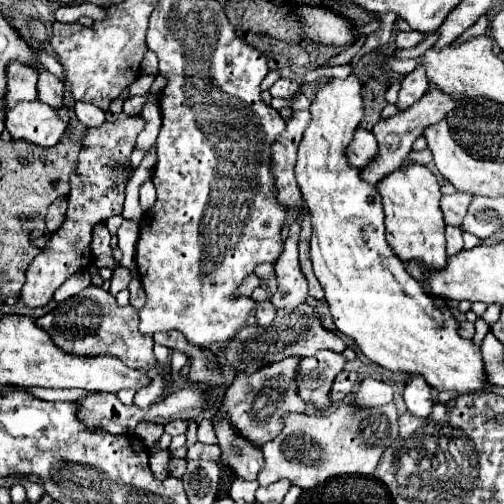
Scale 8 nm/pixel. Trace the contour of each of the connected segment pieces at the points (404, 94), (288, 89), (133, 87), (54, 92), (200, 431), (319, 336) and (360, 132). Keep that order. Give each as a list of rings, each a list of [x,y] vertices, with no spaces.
[[[417,65],[403,79],[403,85],[401,85],[401,91],[399,91],[399,99],[397,99],[397,107],[405,109],[405,107],[411,107],[413,103],[417,103],[425,95],[427,85],[429,85],[429,79],[425,75],[425,67]]]
[[[279,79],[269,91],[271,91],[271,95],[273,97],[283,97],[283,99],[287,99],[287,97],[291,97],[295,91],[297,91],[297,83],[293,81],[293,79]]]
[[[141,75],[139,79],[135,79],[135,81],[129,85],[129,97],[133,97],[133,95],[147,95],[151,83],[153,83],[153,77]]]
[[[39,71],[39,81],[37,81],[37,97],[43,103],[49,103],[51,107],[63,107],[63,81],[59,81],[53,73]]]
[[[203,419],[197,427],[197,441],[201,443],[215,443],[215,431],[213,431],[213,423],[209,419]]]
[[[303,303],[301,307],[295,307],[293,311],[279,309],[273,323],[267,325],[265,329],[261,325],[245,325],[237,333],[237,337],[233,337],[229,341],[229,345],[225,347],[225,359],[237,371],[255,371],[255,369],[263,367],[265,363],[275,363],[289,355],[311,357],[321,349],[331,349],[331,351],[343,353],[347,349],[347,345],[341,337],[337,337],[333,331],[323,327],[319,307]]]
[[[359,127],[347,147],[347,161],[353,167],[363,167],[377,153],[375,135],[363,127]]]

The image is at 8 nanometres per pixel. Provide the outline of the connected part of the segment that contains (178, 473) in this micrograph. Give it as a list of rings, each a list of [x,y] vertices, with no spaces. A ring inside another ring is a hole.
[[[171,459],[168,465],[168,475],[181,478],[185,474],[186,465],[185,459]]]

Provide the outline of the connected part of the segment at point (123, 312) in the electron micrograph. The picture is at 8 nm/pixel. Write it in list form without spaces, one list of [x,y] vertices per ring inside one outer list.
[[[89,285],[85,291],[81,291],[79,295],[73,295],[69,297],[67,301],[59,303],[51,313],[35,319],[35,323],[53,339],[53,343],[65,351],[65,353],[71,353],[71,355],[83,355],[83,357],[95,357],[95,355],[113,355],[117,359],[121,359],[125,365],[129,367],[135,367],[139,371],[153,371],[157,367],[157,359],[155,359],[155,353],[153,353],[153,345],[155,341],[147,335],[141,335],[137,325],[139,325],[139,313],[127,305],[127,307],[119,307],[115,297],[107,291],[103,291],[101,287],[95,287],[95,285]]]

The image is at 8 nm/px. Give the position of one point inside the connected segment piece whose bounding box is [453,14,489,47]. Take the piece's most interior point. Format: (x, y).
(479, 28)

